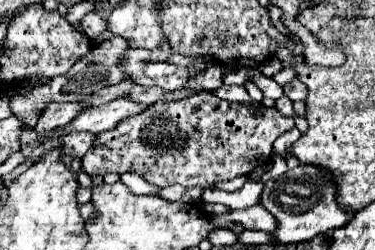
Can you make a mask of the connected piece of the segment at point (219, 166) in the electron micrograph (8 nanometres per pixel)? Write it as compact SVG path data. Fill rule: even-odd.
M202 92L176 102L156 102L140 116L126 118L114 130L98 134L98 146L90 154L82 156L82 170L88 176L104 176L106 172L124 174L136 172L148 184L158 188L180 184L186 188L202 186L208 188L220 180L232 180L236 176L246 176L250 170L260 168L270 162L274 140L294 128L294 118L280 114L276 108L266 108L258 104L258 112L252 112L248 104L236 104L218 98L214 92Z

